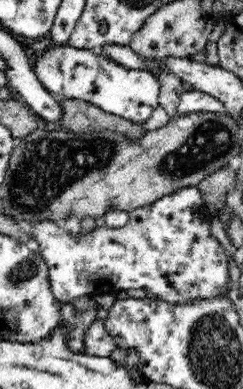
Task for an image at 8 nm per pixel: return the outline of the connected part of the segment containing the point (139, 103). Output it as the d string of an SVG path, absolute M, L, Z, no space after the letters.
M69 44L54 46L36 54L34 71L43 89L56 97L82 100L132 122L144 123L160 106L160 85L149 71L125 68L93 49L75 48Z

